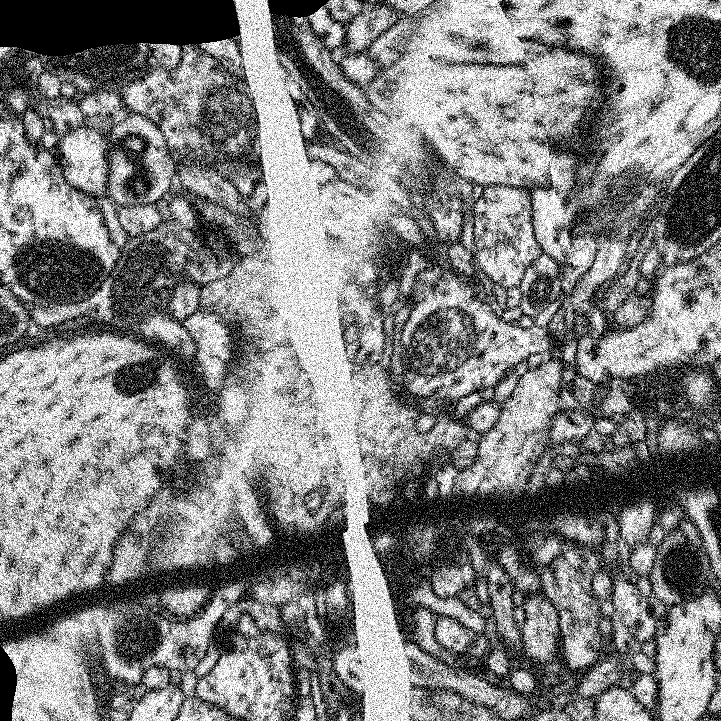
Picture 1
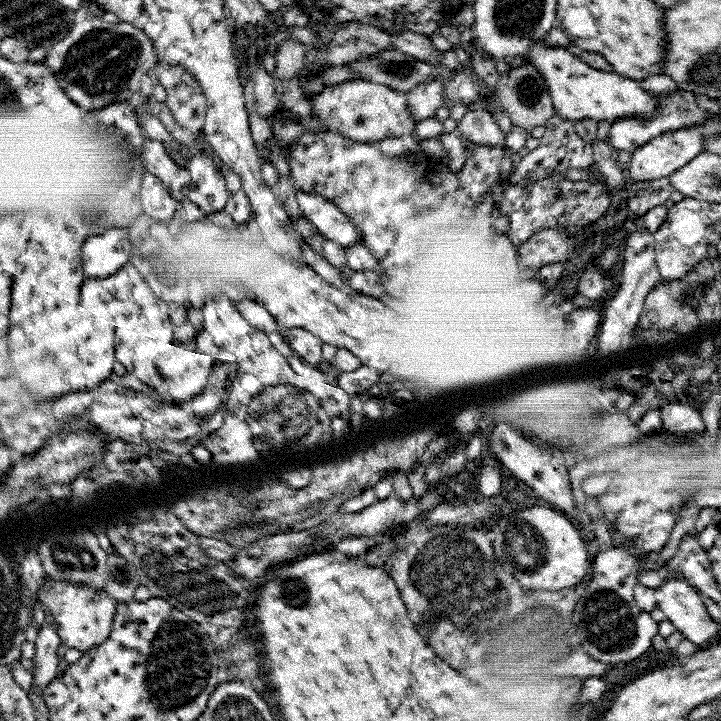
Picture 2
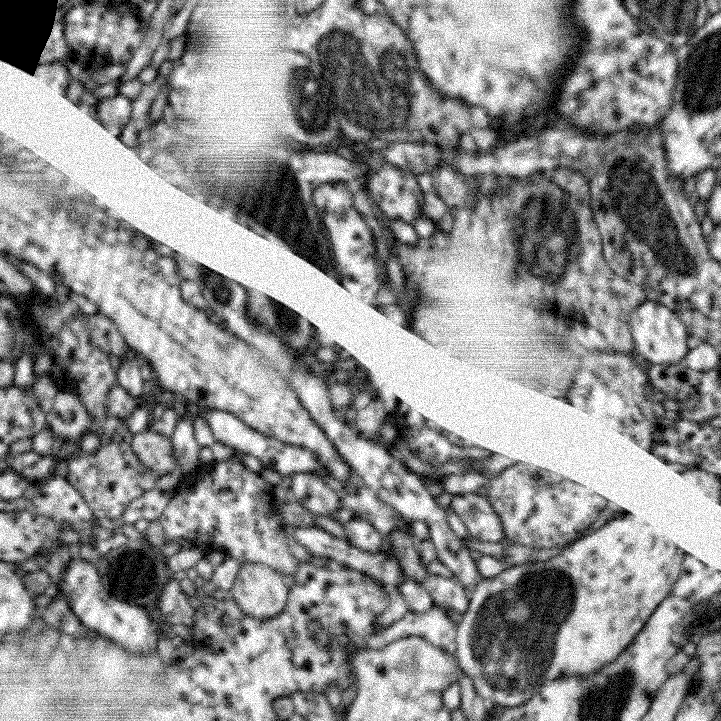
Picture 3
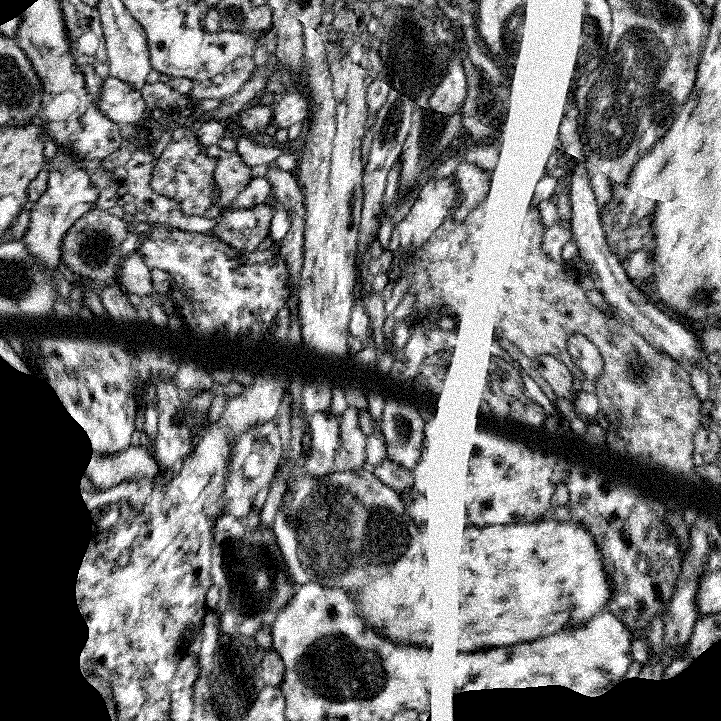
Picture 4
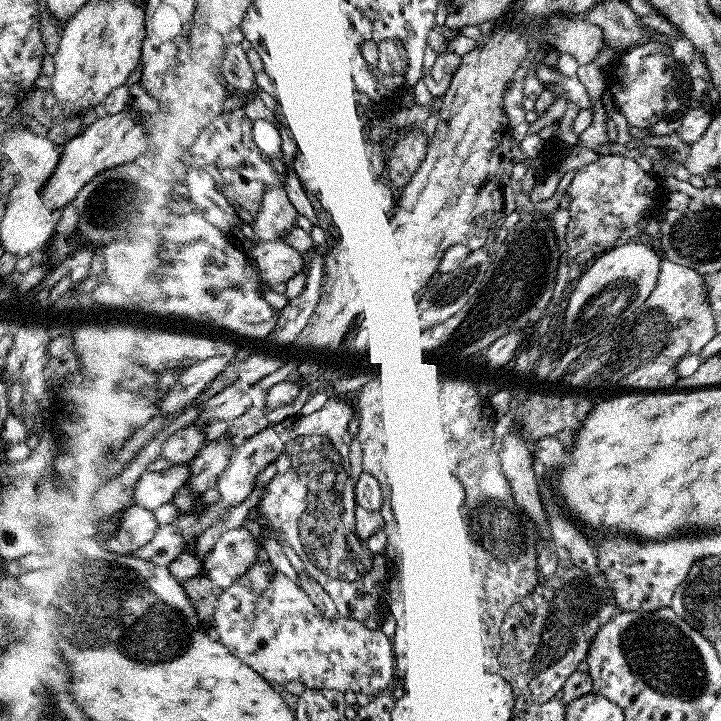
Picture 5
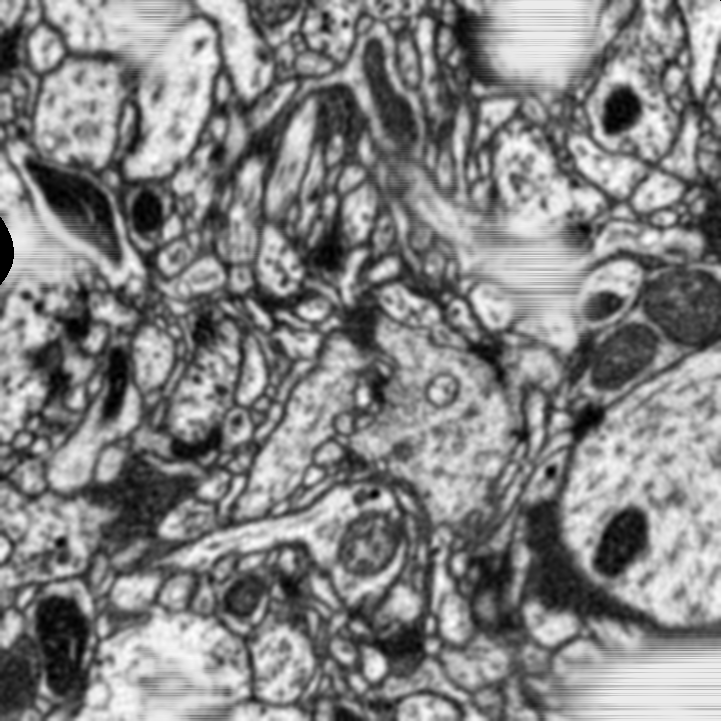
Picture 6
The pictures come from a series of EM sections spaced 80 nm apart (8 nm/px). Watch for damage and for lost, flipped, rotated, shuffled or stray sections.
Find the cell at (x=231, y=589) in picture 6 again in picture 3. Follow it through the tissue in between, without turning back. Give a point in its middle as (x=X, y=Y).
(x=484, y=522)

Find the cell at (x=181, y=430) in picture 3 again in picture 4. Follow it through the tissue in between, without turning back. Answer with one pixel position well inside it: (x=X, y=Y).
(x=259, y=220)

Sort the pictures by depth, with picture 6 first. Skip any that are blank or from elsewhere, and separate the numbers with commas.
6, 1, 2, 4, 5, 3

